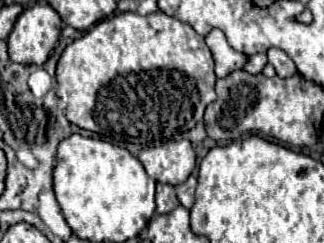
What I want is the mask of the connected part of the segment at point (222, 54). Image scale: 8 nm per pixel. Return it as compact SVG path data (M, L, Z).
M212 29L204 37L206 45L210 47L214 61L216 61L216 77L226 77L228 73L242 69L248 61L248 57L236 49L232 49L220 29Z

